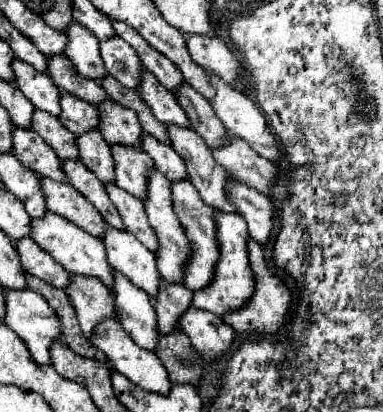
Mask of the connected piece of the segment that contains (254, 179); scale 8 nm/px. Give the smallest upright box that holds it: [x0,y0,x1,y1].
[212,137,276,193]

